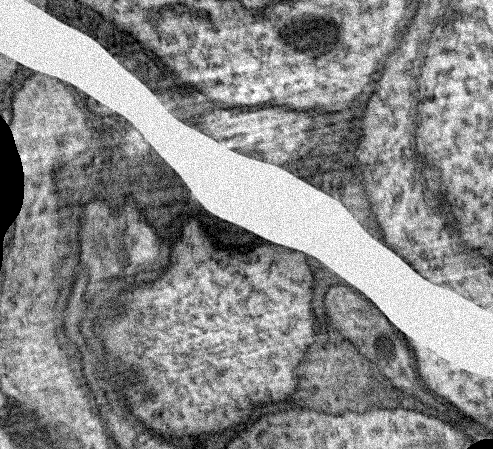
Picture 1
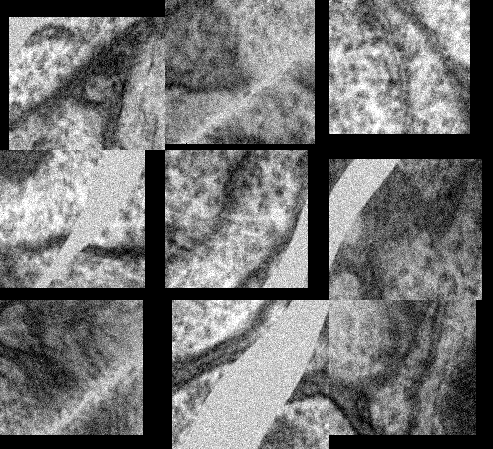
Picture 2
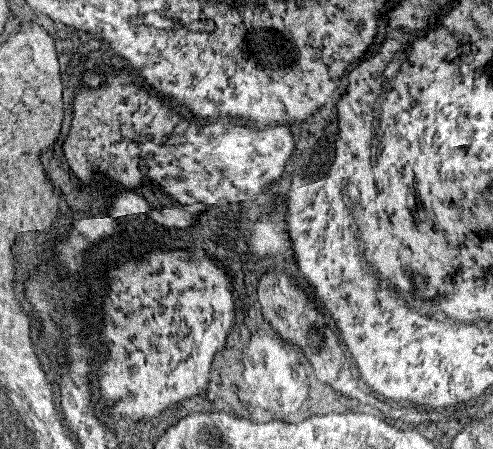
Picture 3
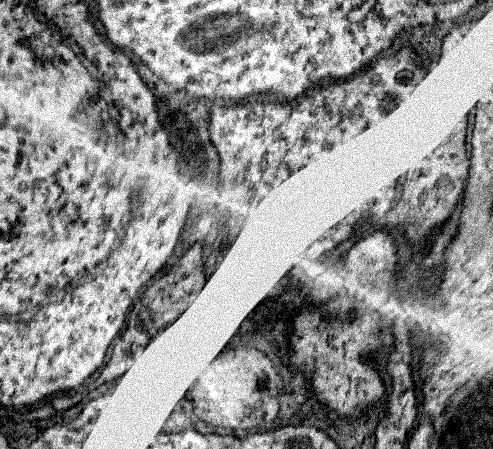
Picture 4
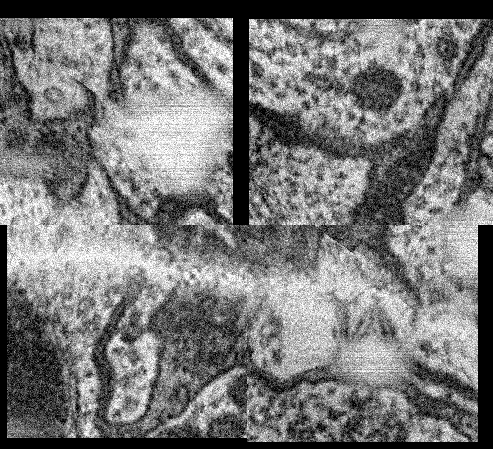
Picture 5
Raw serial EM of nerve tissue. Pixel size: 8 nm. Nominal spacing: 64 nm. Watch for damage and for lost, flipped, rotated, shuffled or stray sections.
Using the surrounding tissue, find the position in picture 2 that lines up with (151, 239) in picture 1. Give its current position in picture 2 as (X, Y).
(4, 316)

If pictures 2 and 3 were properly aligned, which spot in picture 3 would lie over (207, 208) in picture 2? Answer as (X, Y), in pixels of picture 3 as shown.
(374, 252)

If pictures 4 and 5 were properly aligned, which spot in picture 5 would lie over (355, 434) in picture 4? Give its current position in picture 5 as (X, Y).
(178, 374)

